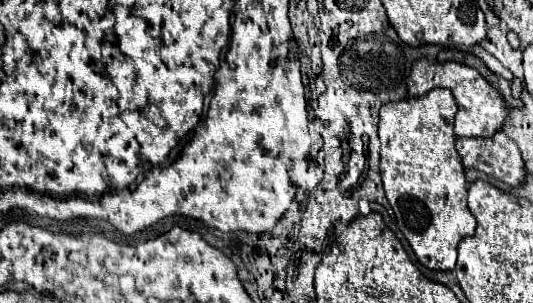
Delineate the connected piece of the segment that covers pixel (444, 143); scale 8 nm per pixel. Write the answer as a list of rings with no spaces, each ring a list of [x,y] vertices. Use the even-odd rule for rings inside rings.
[[[433,89],[423,97],[407,97],[397,103],[387,103],[379,111],[379,139],[381,139],[381,179],[387,201],[395,213],[397,227],[409,241],[417,261],[427,269],[453,271],[457,259],[457,245],[463,237],[475,233],[475,217],[467,209],[467,181],[461,157],[455,149],[453,117],[457,103],[449,89]]]

